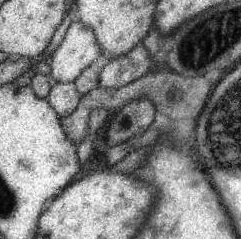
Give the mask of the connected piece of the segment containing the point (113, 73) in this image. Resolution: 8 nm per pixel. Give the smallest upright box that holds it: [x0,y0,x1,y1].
[96,42,151,89]

